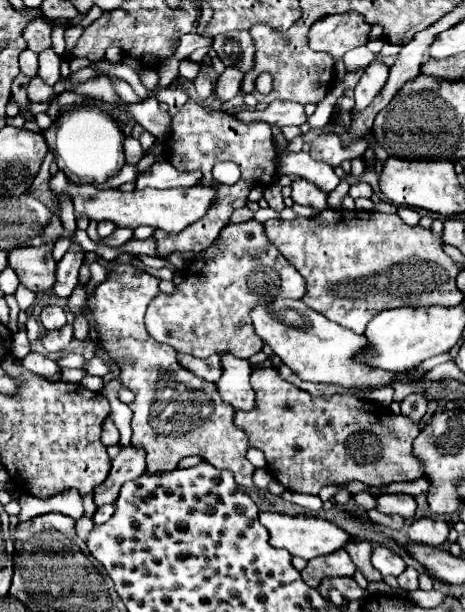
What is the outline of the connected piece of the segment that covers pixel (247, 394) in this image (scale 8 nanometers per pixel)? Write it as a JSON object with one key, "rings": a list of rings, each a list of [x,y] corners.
{"rings":[[[232,353],[220,355],[220,361],[224,365],[224,375],[216,383],[220,397],[224,397],[224,401],[234,405],[236,409],[252,409],[254,391],[250,387],[250,363]]]}

